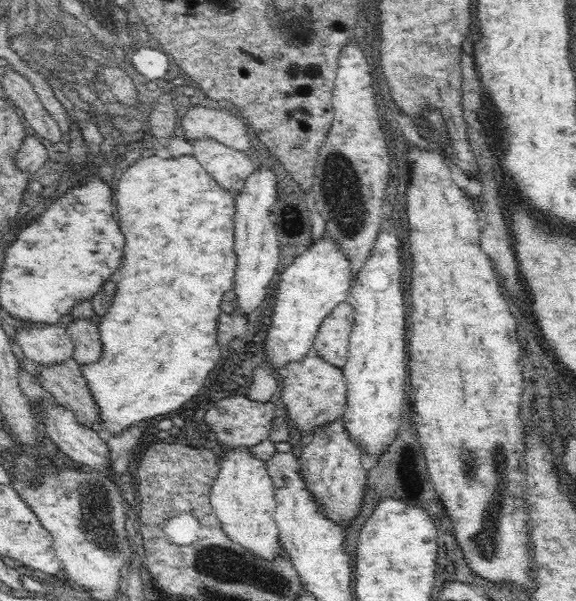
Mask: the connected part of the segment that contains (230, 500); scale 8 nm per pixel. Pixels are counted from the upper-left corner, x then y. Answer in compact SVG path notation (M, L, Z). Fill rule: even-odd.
M236 446L236 449L230 449L222 459L218 479L212 485L212 491L208 491L209 503L212 503L212 510L216 511L216 519L220 519L225 535L250 550L262 561L269 562L285 555L282 553L278 523L275 520L273 484L265 462L254 457L247 446Z

